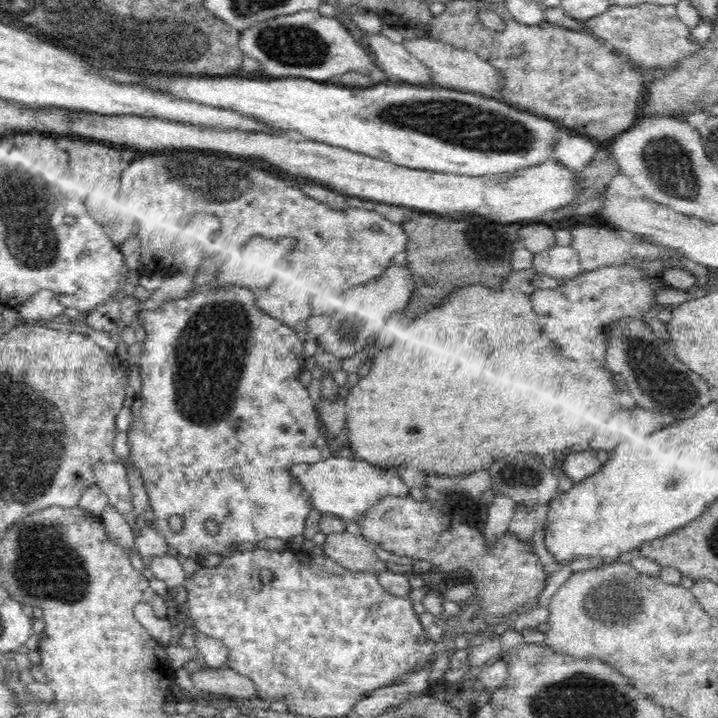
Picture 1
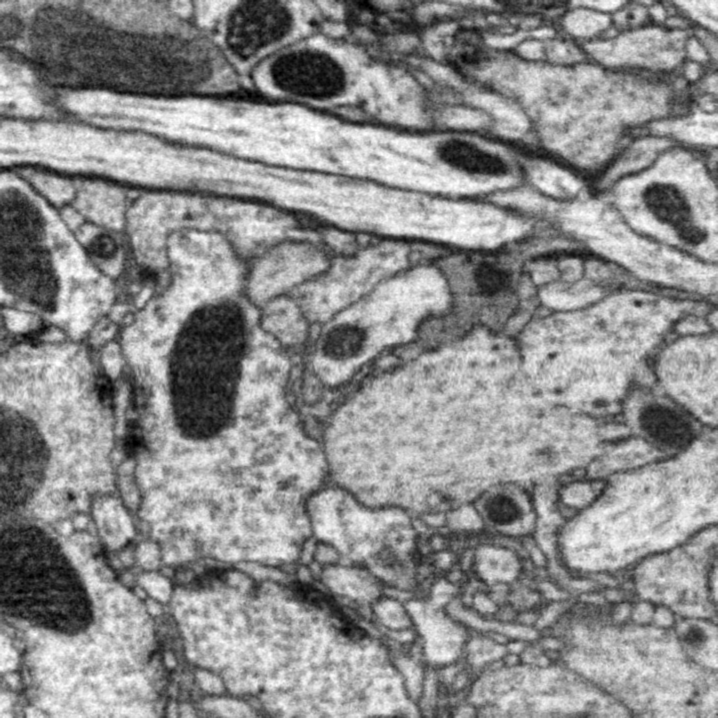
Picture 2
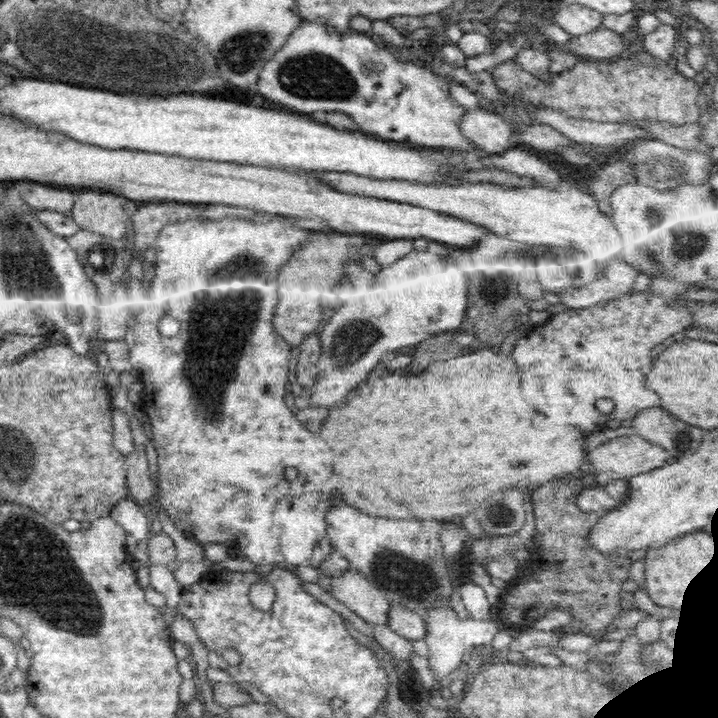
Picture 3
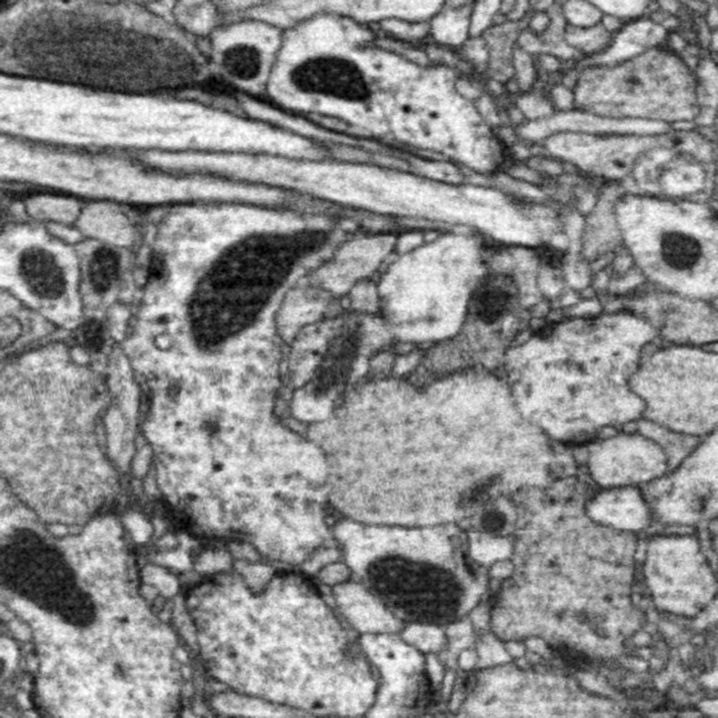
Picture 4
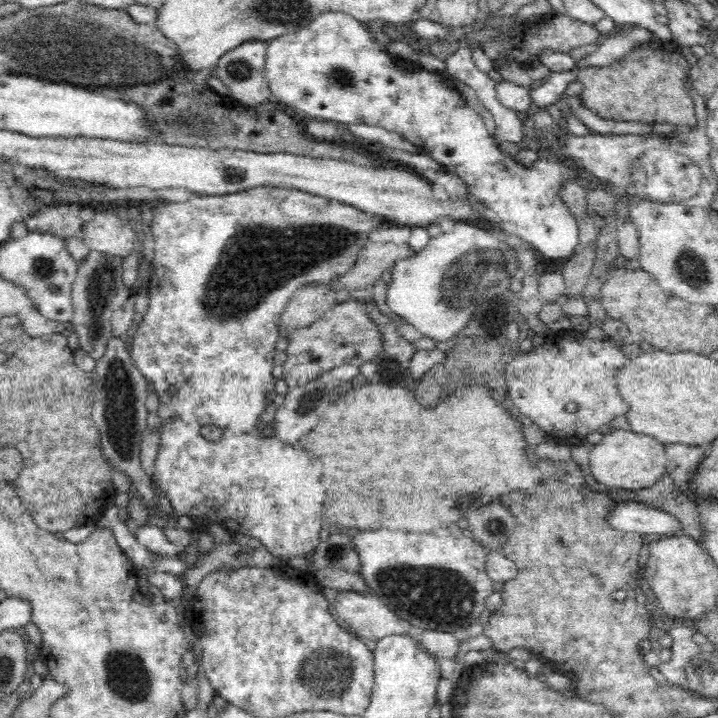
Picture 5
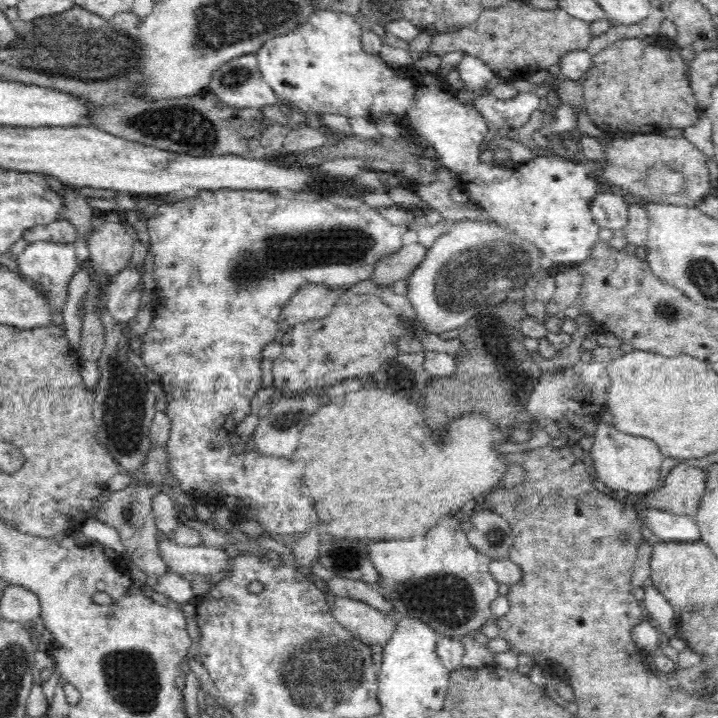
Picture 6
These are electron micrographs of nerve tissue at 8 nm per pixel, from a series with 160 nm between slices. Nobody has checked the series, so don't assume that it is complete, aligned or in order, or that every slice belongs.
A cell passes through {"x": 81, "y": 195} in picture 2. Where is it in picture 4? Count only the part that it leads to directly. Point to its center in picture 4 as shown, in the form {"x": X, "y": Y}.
{"x": 104, "y": 221}

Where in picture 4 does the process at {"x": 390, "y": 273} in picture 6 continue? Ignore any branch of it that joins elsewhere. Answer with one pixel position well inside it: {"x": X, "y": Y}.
{"x": 355, "y": 261}

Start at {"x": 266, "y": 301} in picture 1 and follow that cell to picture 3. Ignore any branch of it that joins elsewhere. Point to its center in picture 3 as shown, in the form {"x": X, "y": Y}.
{"x": 298, "y": 314}

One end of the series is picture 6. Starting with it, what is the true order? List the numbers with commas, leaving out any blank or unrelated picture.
6, 5, 4, 3, 2, 1

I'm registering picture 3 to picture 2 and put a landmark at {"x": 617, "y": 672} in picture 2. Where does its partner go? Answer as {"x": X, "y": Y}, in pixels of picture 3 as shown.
{"x": 621, "y": 671}

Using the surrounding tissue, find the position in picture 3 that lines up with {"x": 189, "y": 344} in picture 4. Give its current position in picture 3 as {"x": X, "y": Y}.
{"x": 193, "y": 343}

